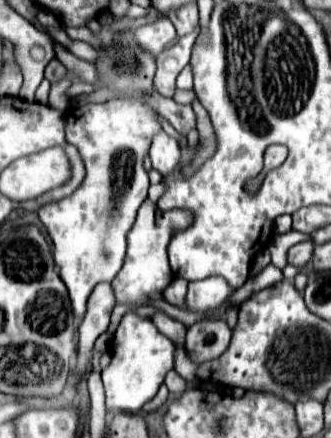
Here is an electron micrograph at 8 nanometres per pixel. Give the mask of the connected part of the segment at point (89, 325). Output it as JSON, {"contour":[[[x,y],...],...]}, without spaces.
{"contour":[[[100,283],[92,291],[92,297],[88,299],[86,315],[80,323],[80,339],[82,339],[82,351],[90,351],[96,337],[108,329],[110,313],[116,305],[116,297],[110,283]]]}

